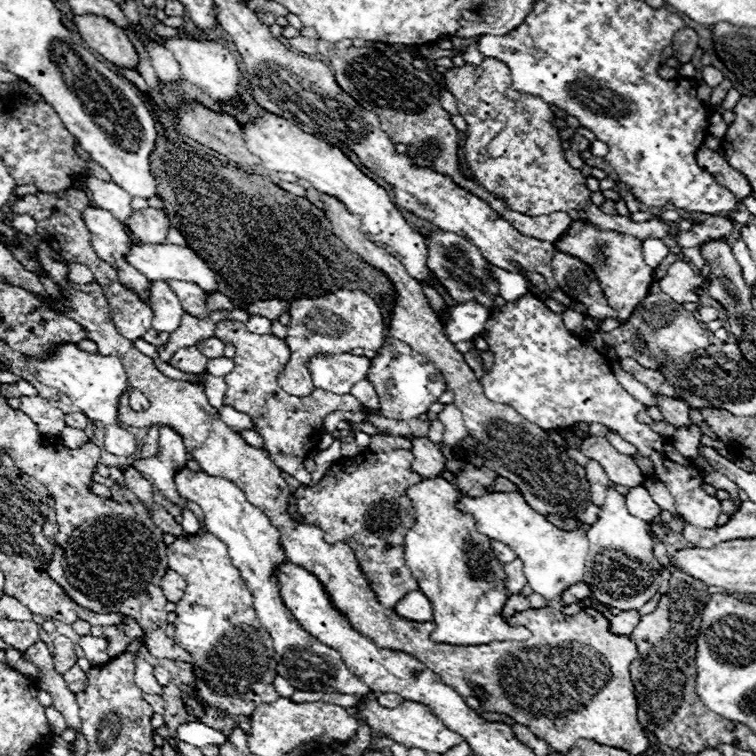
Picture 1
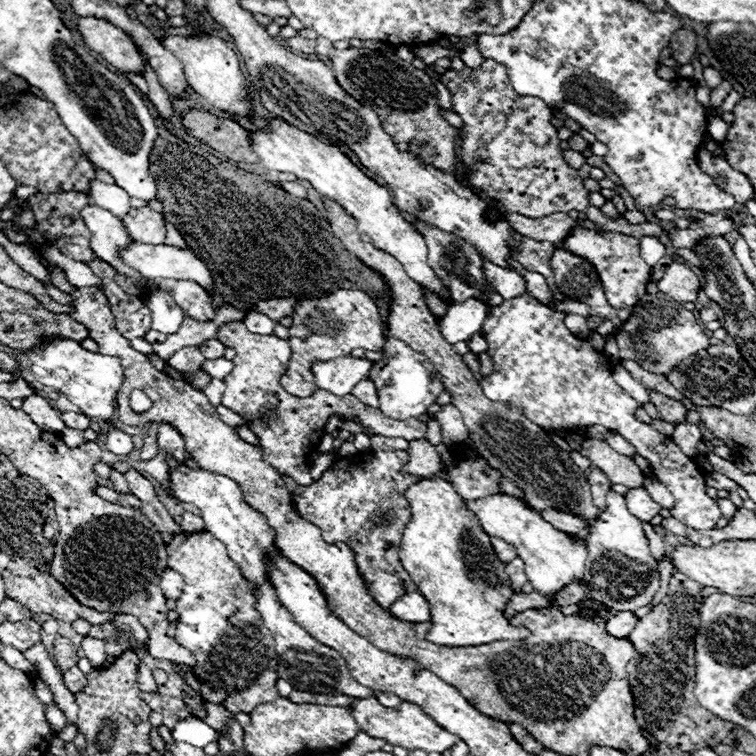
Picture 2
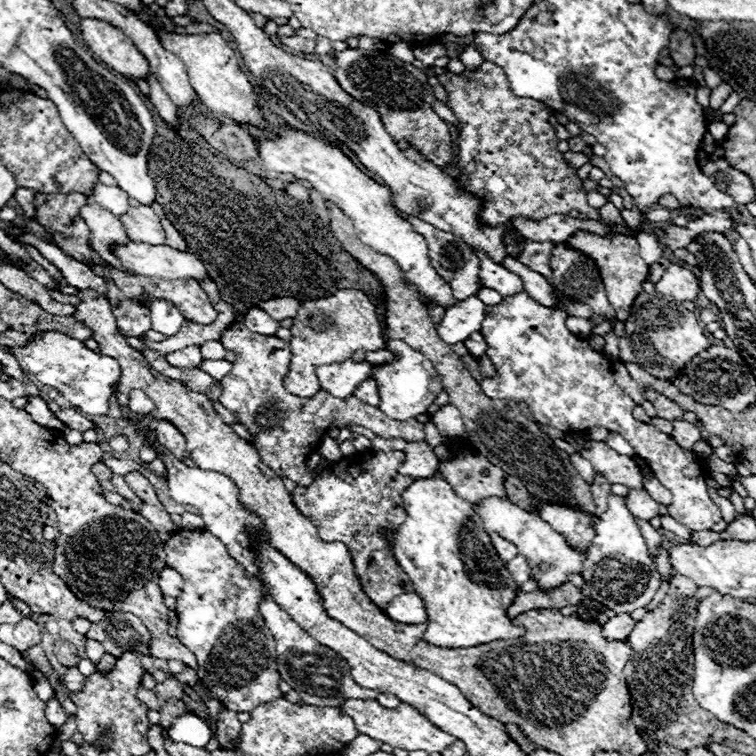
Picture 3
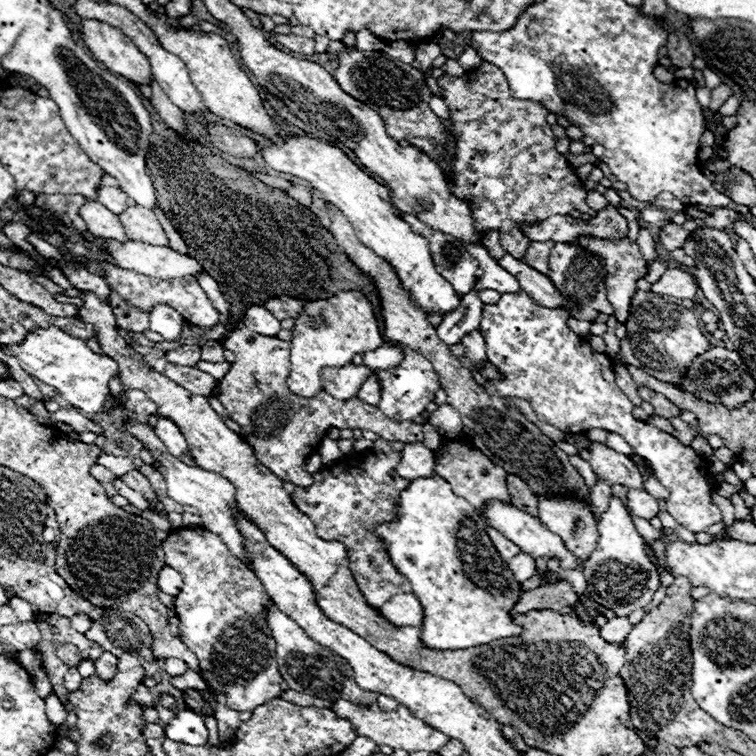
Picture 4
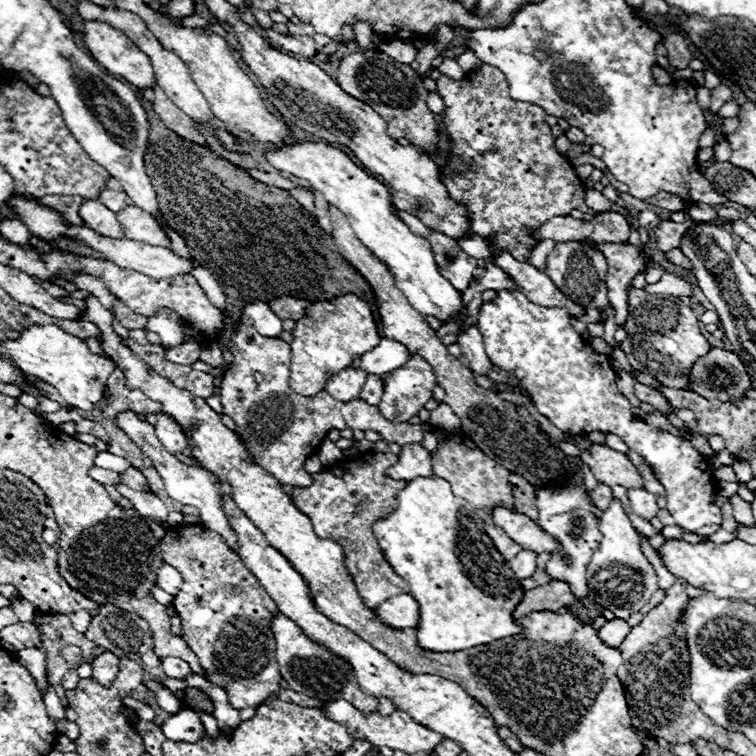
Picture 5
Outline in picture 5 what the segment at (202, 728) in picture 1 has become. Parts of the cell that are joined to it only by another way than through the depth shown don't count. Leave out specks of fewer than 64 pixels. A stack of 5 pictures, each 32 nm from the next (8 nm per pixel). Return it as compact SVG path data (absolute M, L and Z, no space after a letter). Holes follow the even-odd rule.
M180 710L176 716L170 716L160 728L164 736L174 742L198 742L204 738L202 722L194 710Z

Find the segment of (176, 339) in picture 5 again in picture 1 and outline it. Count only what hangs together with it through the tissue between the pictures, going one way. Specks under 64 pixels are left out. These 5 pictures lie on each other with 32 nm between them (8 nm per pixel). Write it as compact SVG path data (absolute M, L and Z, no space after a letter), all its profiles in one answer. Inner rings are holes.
M154 282L152 284L152 298L150 298L150 308L152 308L152 328L164 330L164 332L176 332L182 320L182 306L178 304L174 292L170 292L168 284L164 282Z

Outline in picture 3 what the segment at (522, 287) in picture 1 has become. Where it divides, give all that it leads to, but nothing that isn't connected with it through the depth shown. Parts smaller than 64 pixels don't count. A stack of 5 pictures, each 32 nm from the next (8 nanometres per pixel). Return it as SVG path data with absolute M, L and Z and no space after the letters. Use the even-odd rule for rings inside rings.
M474 248L474 254L480 260L480 280L484 288L492 288L502 296L510 296L524 290L520 278L508 272L506 268L502 268L500 264L496 264L492 258L488 258L486 252L482 252L480 248Z

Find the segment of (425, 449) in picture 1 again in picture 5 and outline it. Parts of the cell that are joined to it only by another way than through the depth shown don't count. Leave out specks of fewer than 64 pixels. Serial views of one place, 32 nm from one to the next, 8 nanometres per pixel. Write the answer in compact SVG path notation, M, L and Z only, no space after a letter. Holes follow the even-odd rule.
M410 444L400 450L398 462L386 470L392 480L414 480L418 476L432 476L432 454L422 444Z

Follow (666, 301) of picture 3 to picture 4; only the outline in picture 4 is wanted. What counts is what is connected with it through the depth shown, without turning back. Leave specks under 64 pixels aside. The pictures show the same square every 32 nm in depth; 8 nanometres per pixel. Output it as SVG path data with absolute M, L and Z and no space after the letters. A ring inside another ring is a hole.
M634 292L630 302L630 316L624 326L626 338L620 340L620 352L624 360L672 386L680 386L692 360L710 350L706 336L700 332L700 320L696 314L686 308L682 300L672 296Z

